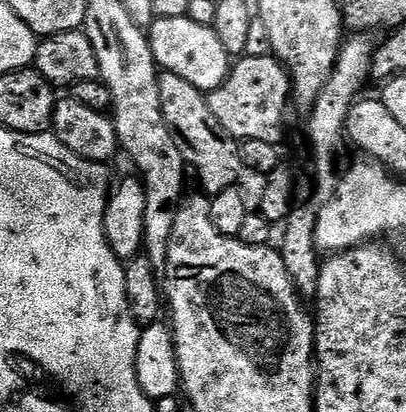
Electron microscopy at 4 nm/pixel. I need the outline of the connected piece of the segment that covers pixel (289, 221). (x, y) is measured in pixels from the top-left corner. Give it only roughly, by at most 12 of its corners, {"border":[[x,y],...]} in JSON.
{"border":[[374,41],[342,43],[309,115],[317,192],[294,205],[279,251],[305,298],[323,263],[319,214],[337,191],[336,152],[373,70]]}

